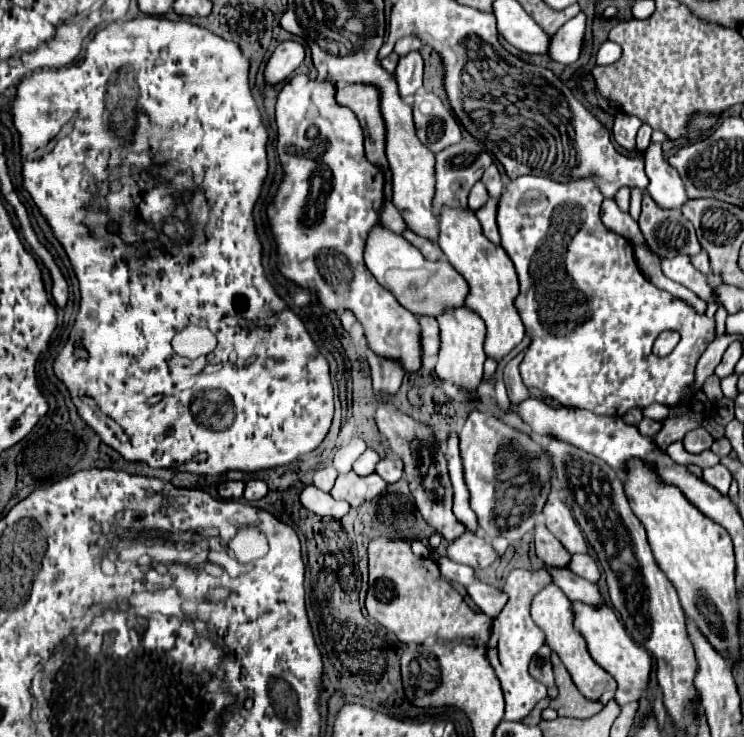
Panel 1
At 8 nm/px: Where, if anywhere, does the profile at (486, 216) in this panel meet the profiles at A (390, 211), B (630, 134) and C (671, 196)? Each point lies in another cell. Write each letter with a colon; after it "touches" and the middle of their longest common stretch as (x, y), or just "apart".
A: apart
B: apart
C: apart

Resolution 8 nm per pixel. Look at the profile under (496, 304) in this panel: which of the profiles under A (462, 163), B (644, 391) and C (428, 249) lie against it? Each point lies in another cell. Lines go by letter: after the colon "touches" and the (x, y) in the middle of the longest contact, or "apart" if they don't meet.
A: touches (450, 206)
B: touches (518, 287)
C: touches (441, 250)

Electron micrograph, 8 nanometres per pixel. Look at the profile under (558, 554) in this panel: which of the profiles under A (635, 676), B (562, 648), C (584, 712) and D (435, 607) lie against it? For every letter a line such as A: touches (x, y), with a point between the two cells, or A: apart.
A: apart
B: apart
C: apart
D: apart

